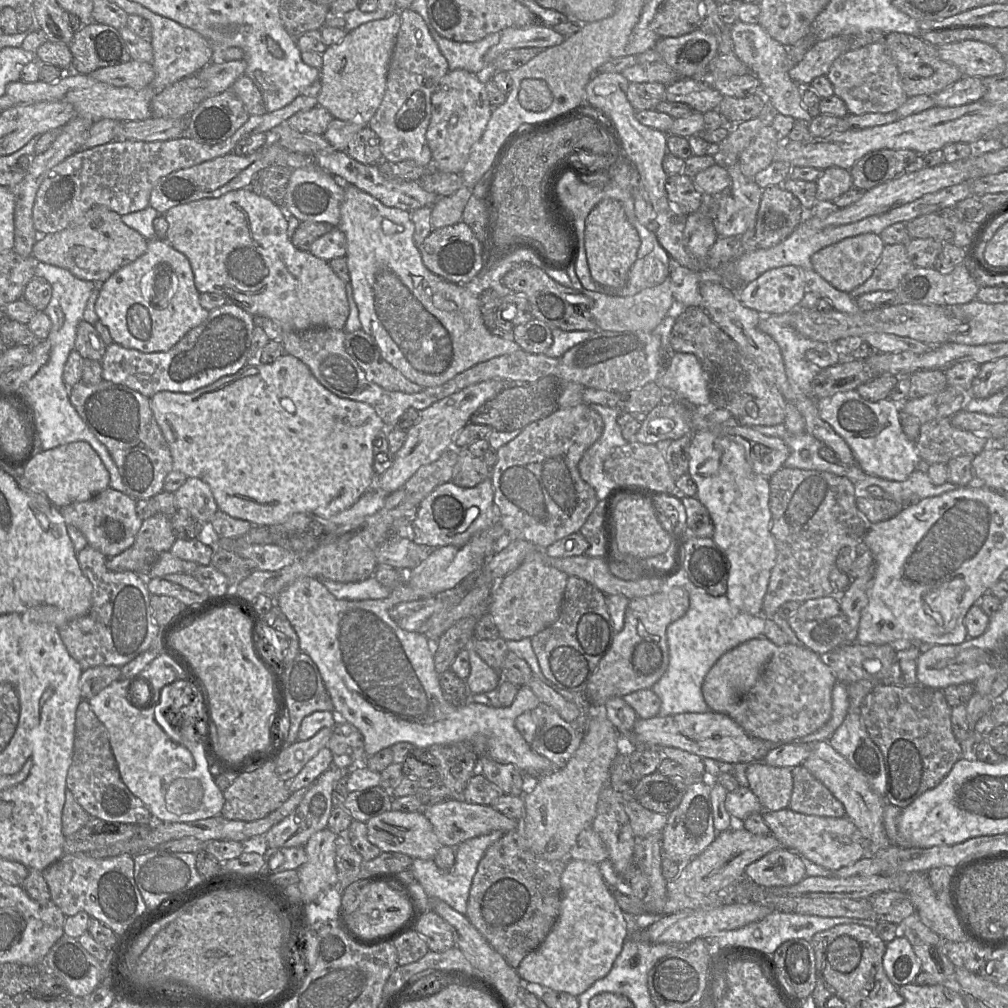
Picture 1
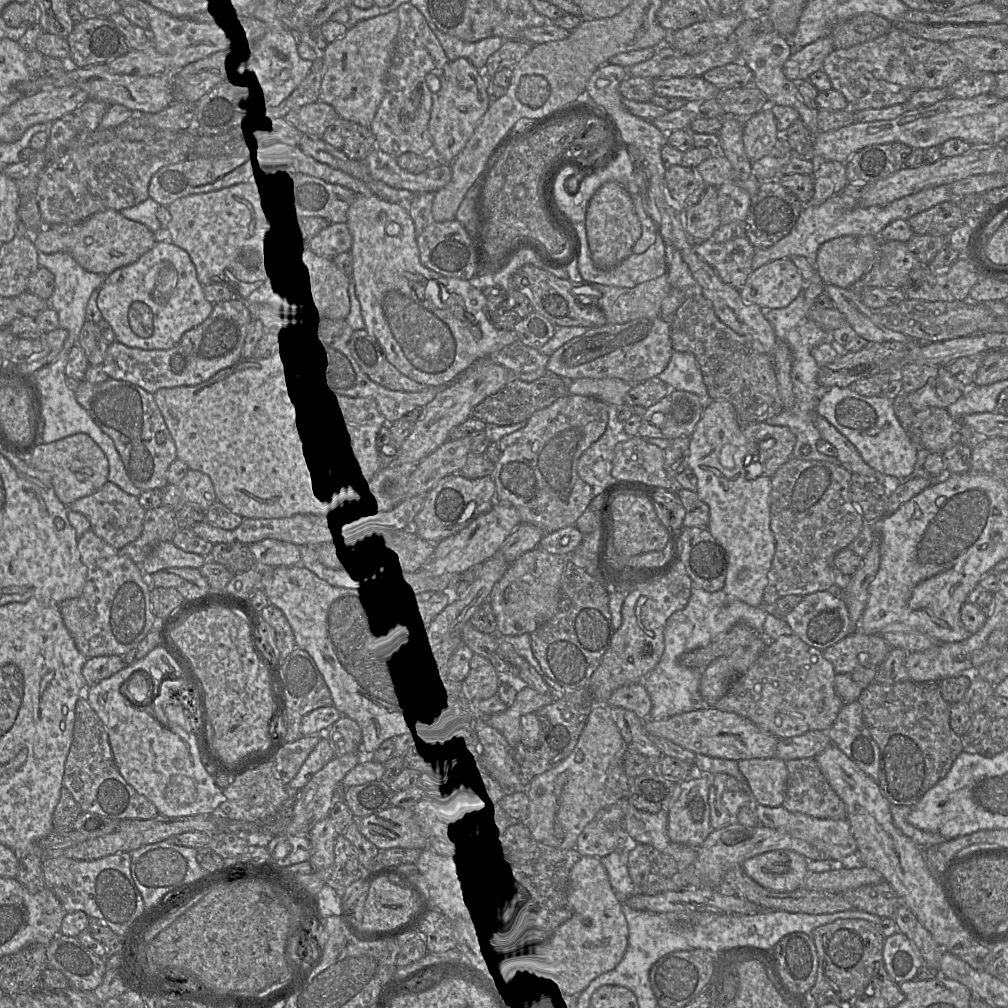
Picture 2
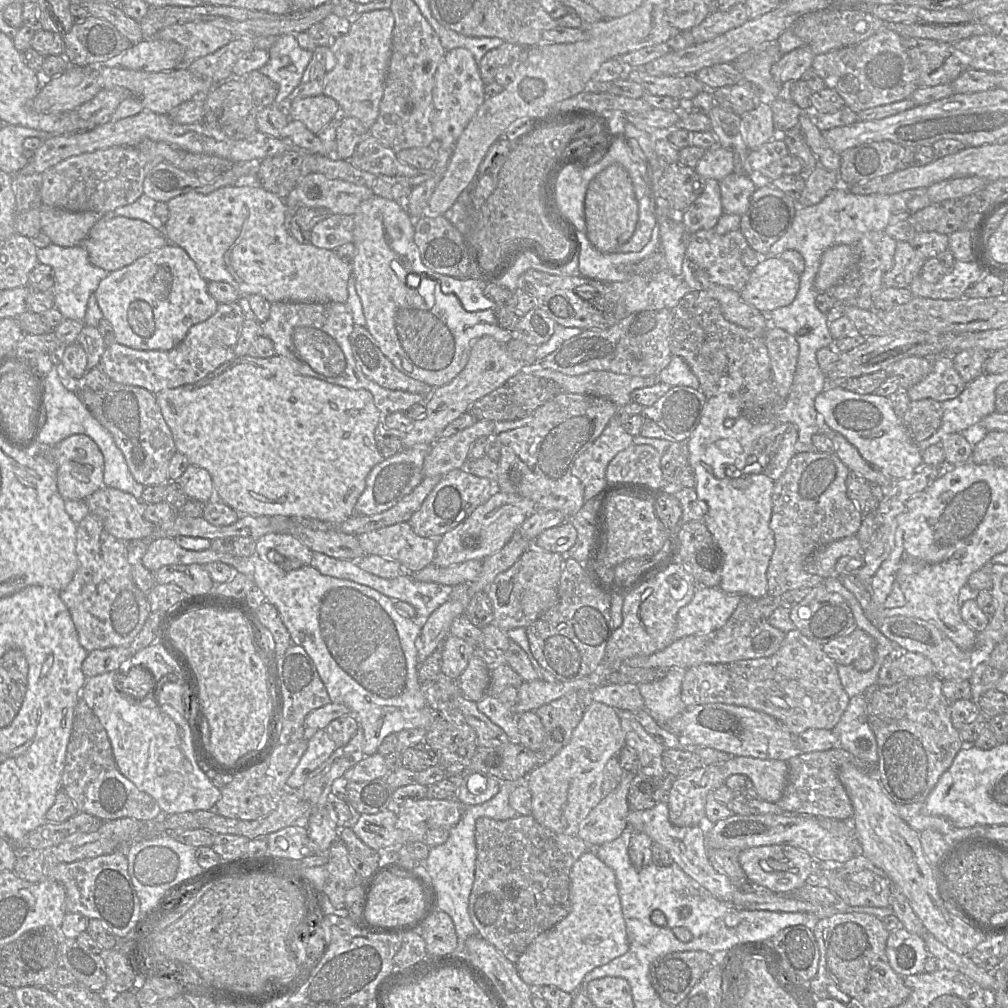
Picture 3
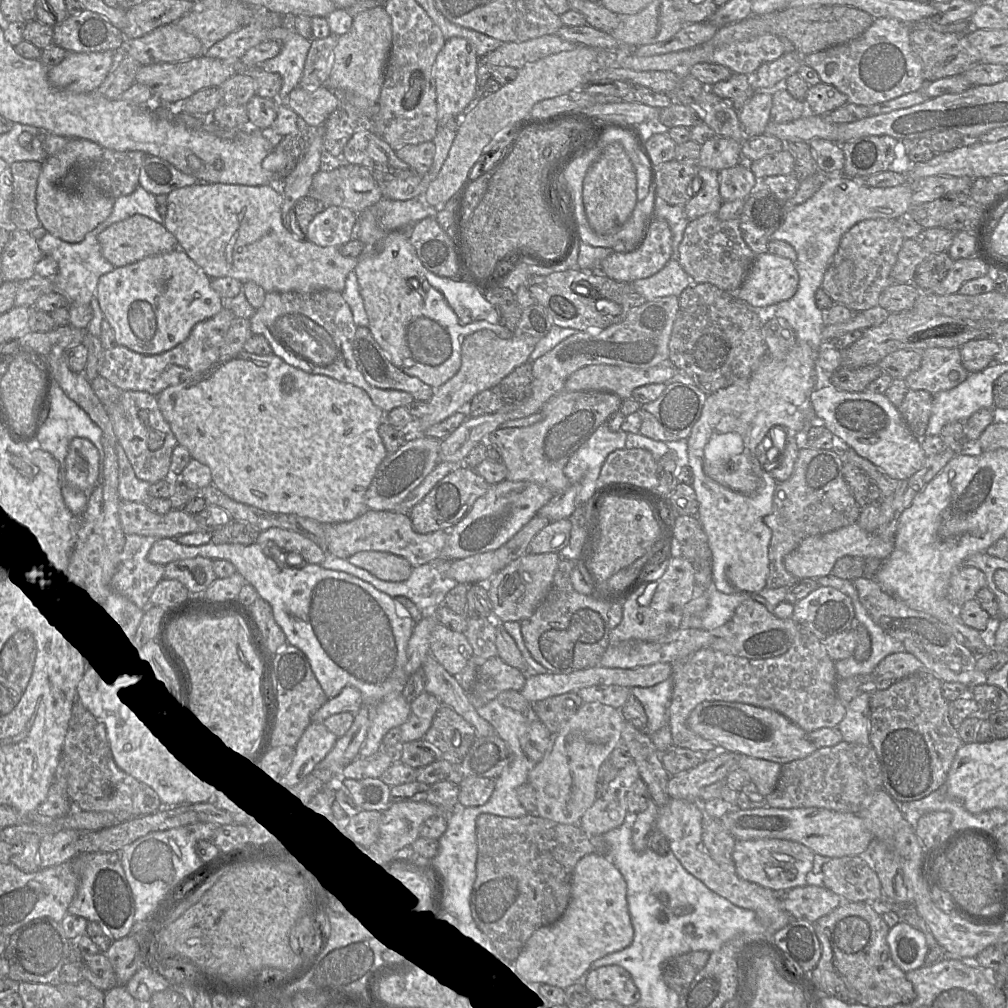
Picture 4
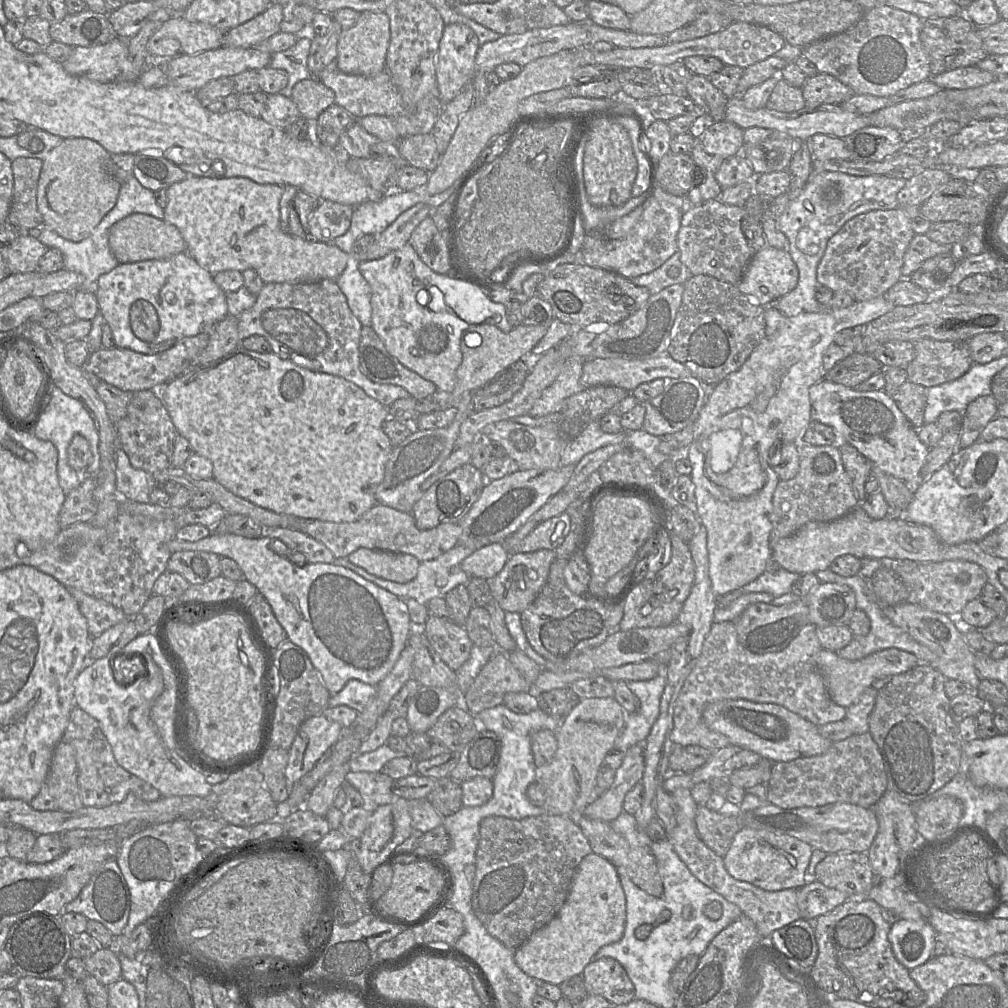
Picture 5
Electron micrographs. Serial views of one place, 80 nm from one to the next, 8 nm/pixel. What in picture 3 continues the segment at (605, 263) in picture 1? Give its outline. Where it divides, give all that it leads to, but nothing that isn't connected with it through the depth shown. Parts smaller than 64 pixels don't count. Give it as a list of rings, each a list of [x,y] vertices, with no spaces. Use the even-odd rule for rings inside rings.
[[[611,164],[589,183],[585,196],[586,235],[601,253],[617,253],[633,235],[638,222],[638,200],[630,176],[620,164]]]

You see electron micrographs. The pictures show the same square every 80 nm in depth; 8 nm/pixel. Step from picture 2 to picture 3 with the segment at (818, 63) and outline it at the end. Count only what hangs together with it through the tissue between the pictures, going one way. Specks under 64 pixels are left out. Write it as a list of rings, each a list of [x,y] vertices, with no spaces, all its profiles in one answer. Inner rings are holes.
[[[803,45],[793,51],[783,54],[771,67],[771,74],[775,81],[782,85],[802,79],[803,74],[812,69],[815,54],[807,46]]]

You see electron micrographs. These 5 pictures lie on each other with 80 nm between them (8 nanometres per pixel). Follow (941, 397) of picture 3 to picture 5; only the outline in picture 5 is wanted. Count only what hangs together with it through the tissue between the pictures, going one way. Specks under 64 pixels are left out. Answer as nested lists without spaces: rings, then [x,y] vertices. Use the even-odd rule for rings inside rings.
[[[922,338],[912,343],[915,358],[905,369],[906,378],[925,388],[954,381],[963,376],[973,364],[966,341]]]

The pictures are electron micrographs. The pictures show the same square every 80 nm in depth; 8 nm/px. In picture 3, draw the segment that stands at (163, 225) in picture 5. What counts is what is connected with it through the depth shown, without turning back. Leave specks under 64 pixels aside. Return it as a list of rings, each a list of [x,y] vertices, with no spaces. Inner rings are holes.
[[[107,213],[94,224],[80,244],[87,250],[93,265],[112,272],[133,263],[138,258],[165,246],[167,243],[168,239],[164,229],[154,228],[140,219]]]

